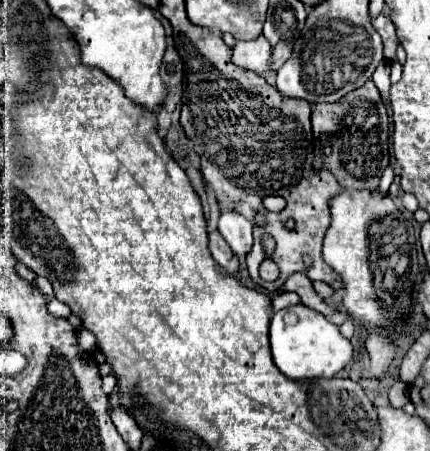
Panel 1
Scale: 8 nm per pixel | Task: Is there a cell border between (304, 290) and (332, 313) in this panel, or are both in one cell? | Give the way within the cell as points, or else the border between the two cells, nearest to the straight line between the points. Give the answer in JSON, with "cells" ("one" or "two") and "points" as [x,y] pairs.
{"cells":"one","points":[[321,307]]}

